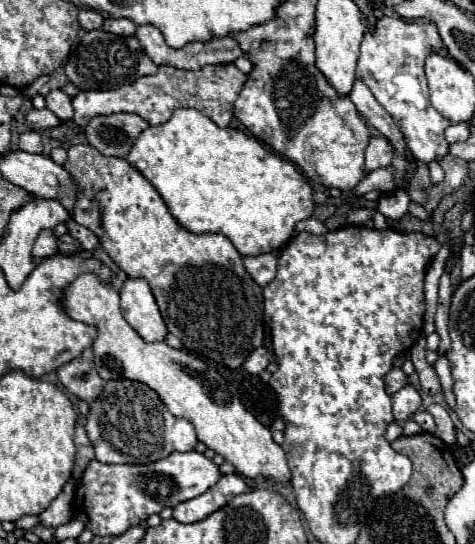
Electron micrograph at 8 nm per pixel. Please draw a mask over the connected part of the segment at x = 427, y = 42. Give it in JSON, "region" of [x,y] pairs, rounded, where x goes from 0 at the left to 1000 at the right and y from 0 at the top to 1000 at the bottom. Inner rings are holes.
{"region":[[[806,29],[794,37],[789,59],[773,59],[760,77],[760,103],[752,110],[752,147],[760,147],[789,176],[789,184],[815,202],[832,232],[848,243],[848,254],[878,298],[924,298],[945,276],[937,257],[937,235],[949,228],[903,191],[903,162],[895,147],[895,107],[937,88],[920,48],[912,40],[865,40],[848,33]]]}

